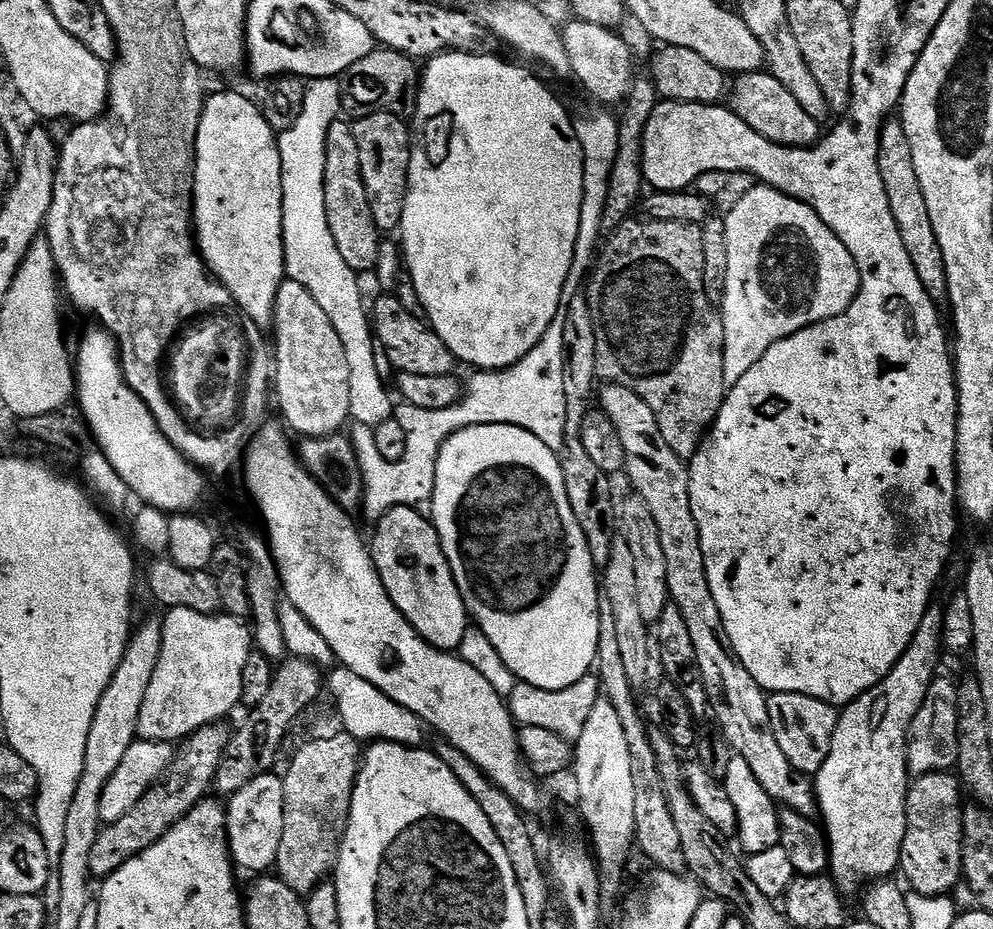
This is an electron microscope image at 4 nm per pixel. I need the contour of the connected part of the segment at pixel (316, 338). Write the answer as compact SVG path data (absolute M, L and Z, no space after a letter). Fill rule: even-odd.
M288 300L280 308L288 312L280 312L280 328L272 328L272 355L274 392L280 395L283 423L304 438L339 433L350 420L350 366L342 338L314 300Z

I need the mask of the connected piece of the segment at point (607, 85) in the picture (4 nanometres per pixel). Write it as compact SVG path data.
M573 19L572 24L563 25L562 35L566 54L568 55L568 68L576 75L576 80L596 100L601 100L601 105L623 105L631 90L634 79L632 65L634 59L627 48L623 38L609 28L594 26L585 20Z

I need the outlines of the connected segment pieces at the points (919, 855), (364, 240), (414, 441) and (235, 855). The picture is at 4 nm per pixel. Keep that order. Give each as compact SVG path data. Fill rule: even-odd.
M931 772L915 777L906 798L906 838L902 842L899 871L908 879L907 887L917 896L947 896L961 883L962 826L964 808L960 804L962 784L952 772Z
M338 118L326 130L326 222L334 234L334 246L346 261L346 266L358 274L375 273L382 234L376 228L374 214L370 214L370 198L366 198L366 182L362 182L362 158L358 158L358 142L352 124Z
M401 403L396 410L396 419L402 423L402 430L408 435L406 454L400 460L386 462L382 454L378 454L378 446L374 446L374 434L370 426L353 423L350 439L356 453L360 455L360 466L364 470L364 502L362 512L372 522L381 520L392 508L406 506L424 510L431 505L434 486L436 485L436 459L441 446L456 429L454 422L455 409L421 410L416 406Z
M271 771L254 778L254 782L248 782L227 801L228 850L237 869L245 868L248 872L264 874L278 858L284 821L284 781L276 775L275 771Z

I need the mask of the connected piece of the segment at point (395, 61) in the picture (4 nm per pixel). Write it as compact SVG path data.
M381 47L371 52L362 62L354 62L339 77L340 107L349 117L359 118L389 112L401 118L411 118L416 115L416 100L420 96L421 69L416 69L417 61L391 48Z

